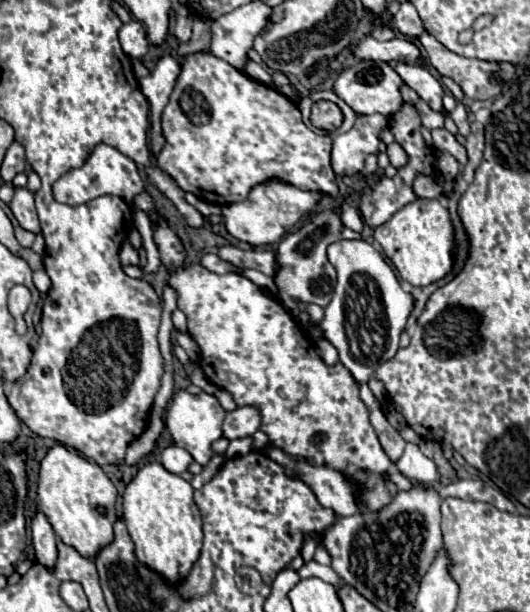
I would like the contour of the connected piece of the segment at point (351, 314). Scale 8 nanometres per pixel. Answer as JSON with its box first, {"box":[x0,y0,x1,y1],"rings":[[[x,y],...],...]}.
{"box":[324,241,416,383],"rings":[[[344,241],[328,247],[328,259],[338,271],[334,299],[324,309],[324,337],[338,349],[342,365],[358,383],[368,381],[374,371],[398,351],[400,335],[414,309],[416,299],[404,291],[392,267],[366,241]]]}

